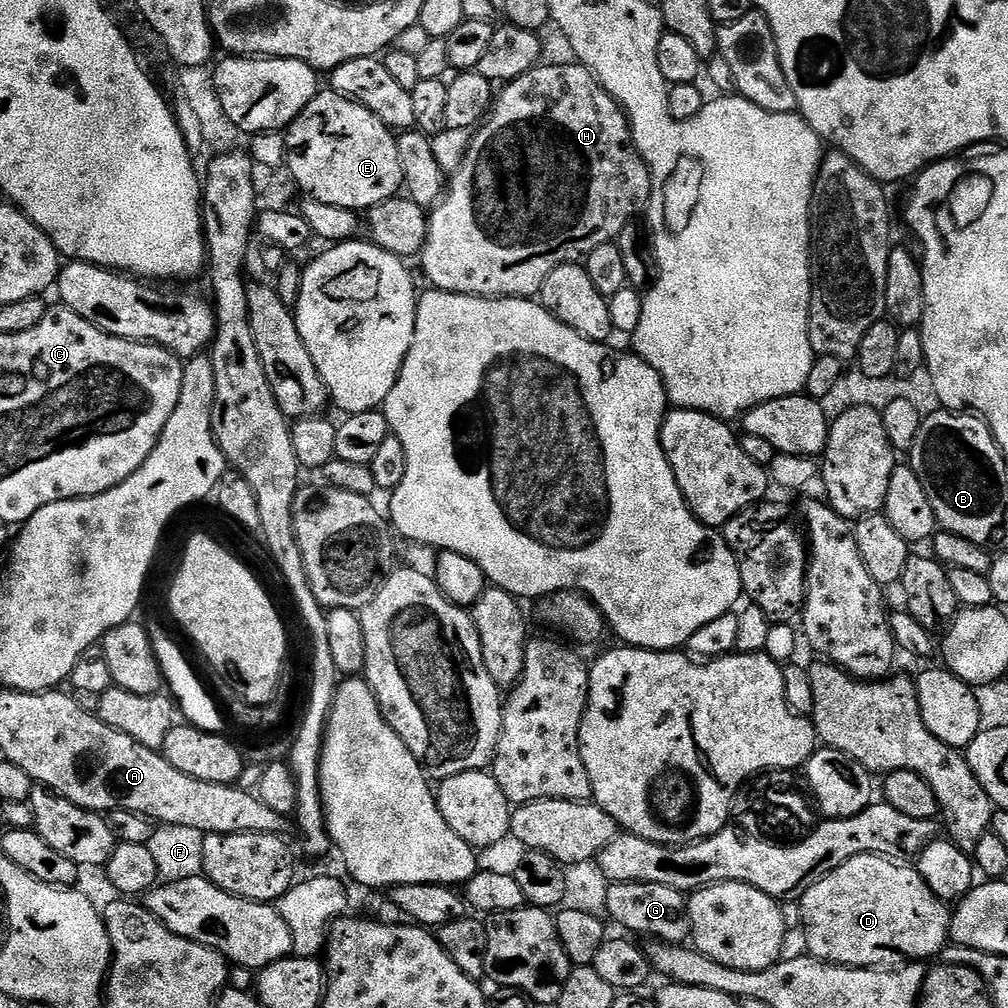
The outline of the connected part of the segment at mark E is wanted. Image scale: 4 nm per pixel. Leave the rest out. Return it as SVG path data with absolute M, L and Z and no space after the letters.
M324 90L314 97L310 102L310 106L306 106L306 110L302 110L302 114L298 114L296 121L288 125L284 141L288 147L286 172L293 176L291 179L294 181L295 187L301 193L304 191L303 195L305 197L317 200L318 202L326 202L330 206L342 206L343 208L351 208L353 210L367 210L392 199L393 196L397 195L404 188L402 162L398 162L398 146L396 145L396 136L393 129L384 125L374 114L370 114L370 110L366 110L366 106L356 104L353 100L347 100L344 96L338 95L337 92Z

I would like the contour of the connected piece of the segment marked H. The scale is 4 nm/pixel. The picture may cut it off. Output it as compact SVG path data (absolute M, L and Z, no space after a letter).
M547 62L541 63L539 66L531 68L526 74L522 74L518 78L507 81L503 85L504 88L495 93L492 109L488 112L488 117L484 119L483 124L479 125L475 129L470 146L466 150L464 155L464 161L462 166L458 166L458 170L451 173L450 179L447 181L446 187L439 200L436 201L434 207L431 209L428 218L428 233L426 234L426 242L424 243L424 251L420 253L418 257L418 263L424 267L424 276L429 280L433 289L441 292L453 292L454 294L466 294L467 296L487 296L489 298L503 298L509 296L510 298L518 298L519 300L527 300L529 298L536 298L540 295L540 287L546 282L546 278L550 274L550 270L554 270L558 266L563 264L570 264L573 262L583 261L584 257L588 255L590 250L594 250L594 246L602 246L603 244L611 244L617 239L626 225L633 223L637 219L636 216L645 211L648 206L648 199L652 193L652 169L646 166L646 162L638 154L638 150L634 146L632 141L632 127L628 124L628 115L624 113L623 108L609 92L597 82L594 78L594 74L589 68L584 67L579 62L571 62L572 64L547 64Z

